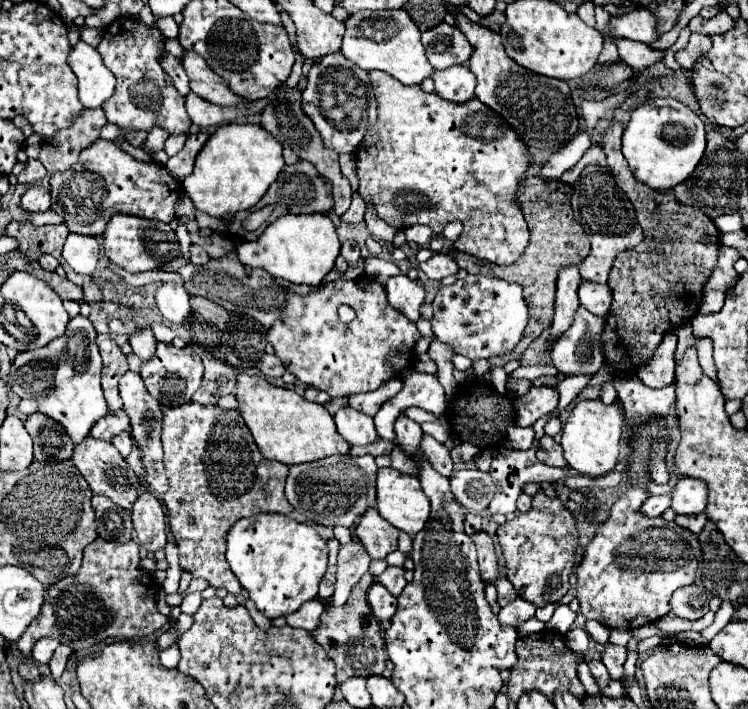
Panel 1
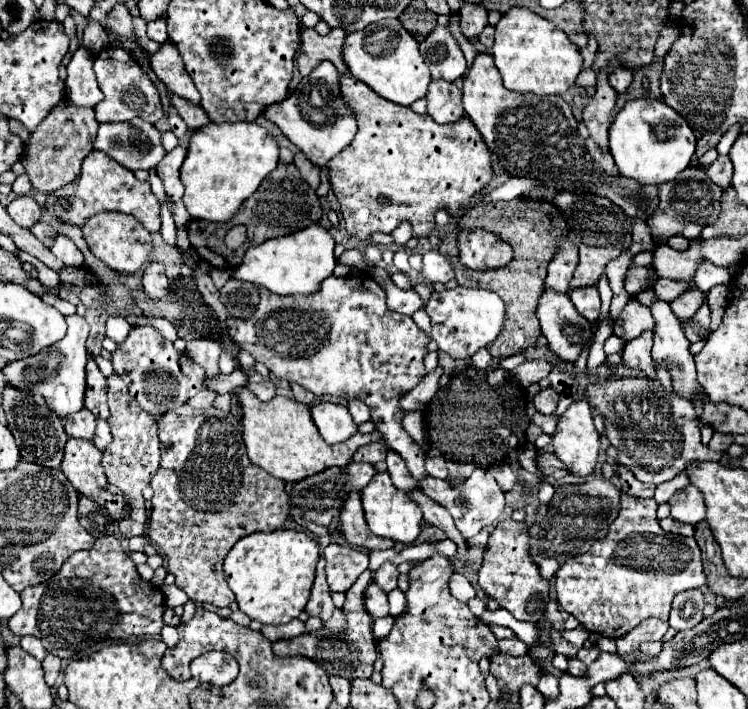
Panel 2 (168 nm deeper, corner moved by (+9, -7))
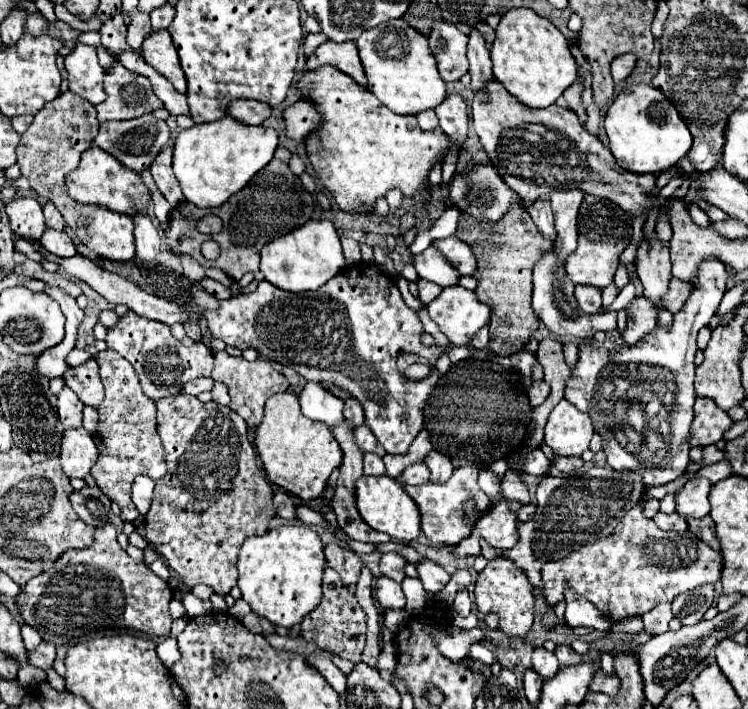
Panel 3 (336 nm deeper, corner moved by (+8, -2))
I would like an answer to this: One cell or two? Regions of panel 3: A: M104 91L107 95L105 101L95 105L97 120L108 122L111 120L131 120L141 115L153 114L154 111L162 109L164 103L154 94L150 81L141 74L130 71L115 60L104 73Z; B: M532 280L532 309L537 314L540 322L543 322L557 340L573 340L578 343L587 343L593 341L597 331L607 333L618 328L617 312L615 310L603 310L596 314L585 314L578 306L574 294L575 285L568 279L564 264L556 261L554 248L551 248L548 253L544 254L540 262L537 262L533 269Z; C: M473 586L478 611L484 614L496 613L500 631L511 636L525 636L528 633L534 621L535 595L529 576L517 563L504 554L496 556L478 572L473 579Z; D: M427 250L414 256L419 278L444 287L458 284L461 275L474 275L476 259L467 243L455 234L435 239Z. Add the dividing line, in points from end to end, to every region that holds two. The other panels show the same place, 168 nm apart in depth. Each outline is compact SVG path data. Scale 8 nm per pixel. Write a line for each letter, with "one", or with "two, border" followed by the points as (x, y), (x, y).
A: one
B: one
C: one
D: two, border (431, 246), (435, 247), (460, 275)

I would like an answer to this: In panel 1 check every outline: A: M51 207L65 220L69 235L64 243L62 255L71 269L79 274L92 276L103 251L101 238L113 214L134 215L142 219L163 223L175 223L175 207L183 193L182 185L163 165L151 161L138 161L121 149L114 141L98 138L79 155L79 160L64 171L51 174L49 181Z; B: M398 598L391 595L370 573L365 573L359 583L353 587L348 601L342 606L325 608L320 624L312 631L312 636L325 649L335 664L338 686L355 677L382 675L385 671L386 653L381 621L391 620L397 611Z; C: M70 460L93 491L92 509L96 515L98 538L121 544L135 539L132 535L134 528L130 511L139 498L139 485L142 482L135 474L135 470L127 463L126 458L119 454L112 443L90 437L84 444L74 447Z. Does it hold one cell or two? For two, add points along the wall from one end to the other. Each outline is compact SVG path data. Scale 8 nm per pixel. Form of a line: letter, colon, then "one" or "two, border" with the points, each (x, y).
A: two, border (69, 232), (87, 234), (100, 239)
B: two, border (375, 582), (368, 588), (367, 602), (372, 614), (379, 622)
C: two, border (94, 494), (108, 497), (129, 512)

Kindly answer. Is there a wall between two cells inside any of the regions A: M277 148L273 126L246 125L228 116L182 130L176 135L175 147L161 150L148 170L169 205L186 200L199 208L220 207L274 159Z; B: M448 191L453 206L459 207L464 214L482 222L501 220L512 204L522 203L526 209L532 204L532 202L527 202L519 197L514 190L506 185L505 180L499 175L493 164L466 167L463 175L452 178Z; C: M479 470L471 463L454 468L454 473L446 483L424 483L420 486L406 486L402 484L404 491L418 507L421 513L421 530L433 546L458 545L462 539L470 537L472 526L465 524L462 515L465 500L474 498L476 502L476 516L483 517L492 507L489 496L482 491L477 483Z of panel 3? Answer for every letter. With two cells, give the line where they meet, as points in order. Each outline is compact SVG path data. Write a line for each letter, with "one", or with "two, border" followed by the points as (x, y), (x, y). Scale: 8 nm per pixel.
A: two, border (173, 148), (172, 171), (185, 199)
B: one
C: one

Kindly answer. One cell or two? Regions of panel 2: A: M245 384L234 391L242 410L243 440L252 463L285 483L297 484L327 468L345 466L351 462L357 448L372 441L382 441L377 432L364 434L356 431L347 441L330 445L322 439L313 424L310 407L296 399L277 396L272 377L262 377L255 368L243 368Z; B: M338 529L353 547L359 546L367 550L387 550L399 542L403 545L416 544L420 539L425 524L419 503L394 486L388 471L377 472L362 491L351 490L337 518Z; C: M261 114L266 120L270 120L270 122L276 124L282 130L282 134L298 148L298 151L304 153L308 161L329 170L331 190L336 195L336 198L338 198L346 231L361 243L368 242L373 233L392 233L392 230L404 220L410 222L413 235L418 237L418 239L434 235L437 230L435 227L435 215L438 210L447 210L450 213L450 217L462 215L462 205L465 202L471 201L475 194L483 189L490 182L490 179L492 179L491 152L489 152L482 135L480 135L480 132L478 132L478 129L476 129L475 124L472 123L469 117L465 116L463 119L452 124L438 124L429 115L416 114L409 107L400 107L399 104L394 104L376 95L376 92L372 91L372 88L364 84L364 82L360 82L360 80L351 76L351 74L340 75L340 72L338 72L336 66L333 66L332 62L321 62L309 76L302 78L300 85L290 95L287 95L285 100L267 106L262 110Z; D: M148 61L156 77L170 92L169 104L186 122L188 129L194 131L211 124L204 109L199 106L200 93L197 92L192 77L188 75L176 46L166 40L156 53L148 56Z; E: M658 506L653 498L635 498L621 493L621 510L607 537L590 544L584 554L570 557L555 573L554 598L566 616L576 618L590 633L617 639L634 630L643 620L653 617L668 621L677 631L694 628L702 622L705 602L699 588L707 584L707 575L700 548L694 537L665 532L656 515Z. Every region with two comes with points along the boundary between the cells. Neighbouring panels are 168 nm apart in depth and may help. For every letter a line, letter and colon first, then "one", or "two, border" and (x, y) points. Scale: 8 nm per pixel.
A: two, border (242, 387), (246, 387), (262, 401), (267, 401), (276, 395)
B: two, border (360, 491), (360, 502), (367, 526), (373, 533), (381, 537), (387, 537), (394, 543)
C: two, border (340, 75), (337, 90), (340, 100), (355, 120), (356, 131), (351, 140), (325, 166)
D: two, border (170, 93), (176, 93), (198, 104)
E: two, border (698, 589), (692, 588), (680, 591), (672, 599), (668, 620)

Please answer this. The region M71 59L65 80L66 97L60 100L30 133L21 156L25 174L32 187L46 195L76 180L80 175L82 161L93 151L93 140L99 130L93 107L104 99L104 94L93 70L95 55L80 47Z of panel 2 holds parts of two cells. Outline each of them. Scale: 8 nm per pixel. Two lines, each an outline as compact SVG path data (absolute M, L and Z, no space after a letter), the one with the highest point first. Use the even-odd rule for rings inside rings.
M80 47L72 55L67 66L65 95L73 104L94 107L104 99L93 66L95 55Z
M67 96L60 100L25 142L21 161L32 187L47 195L74 182L80 175L82 161L93 151L98 130L93 107L73 104Z

